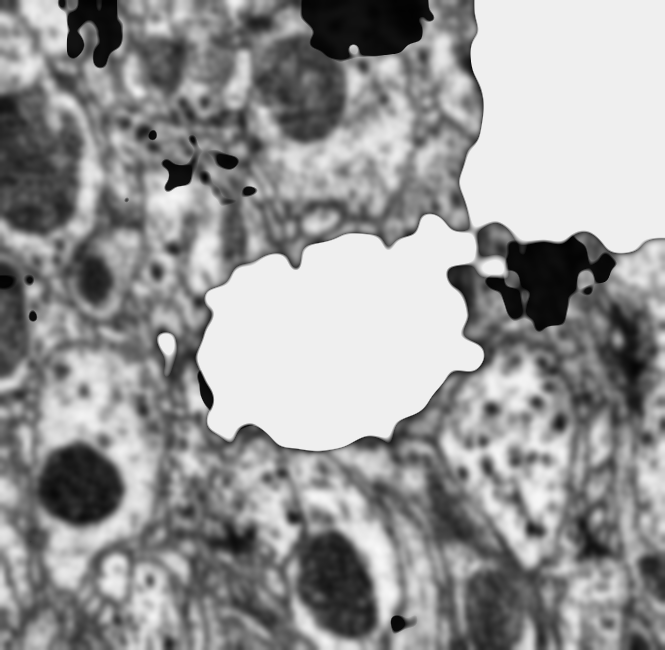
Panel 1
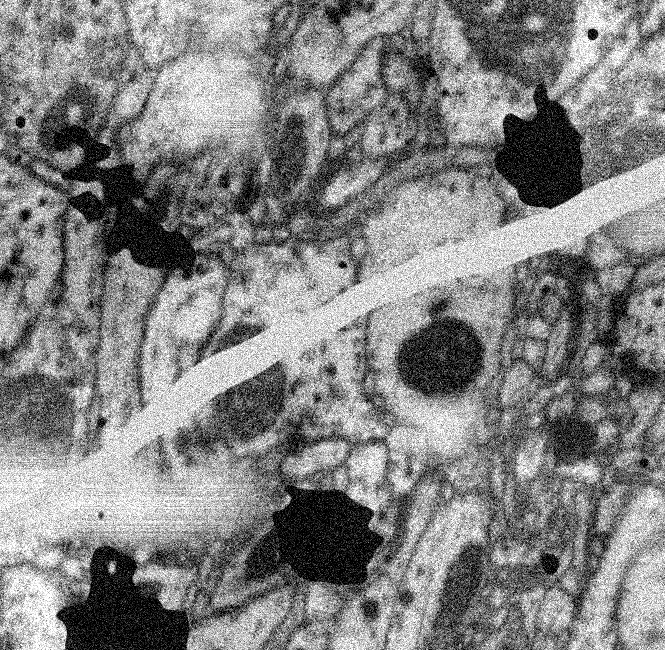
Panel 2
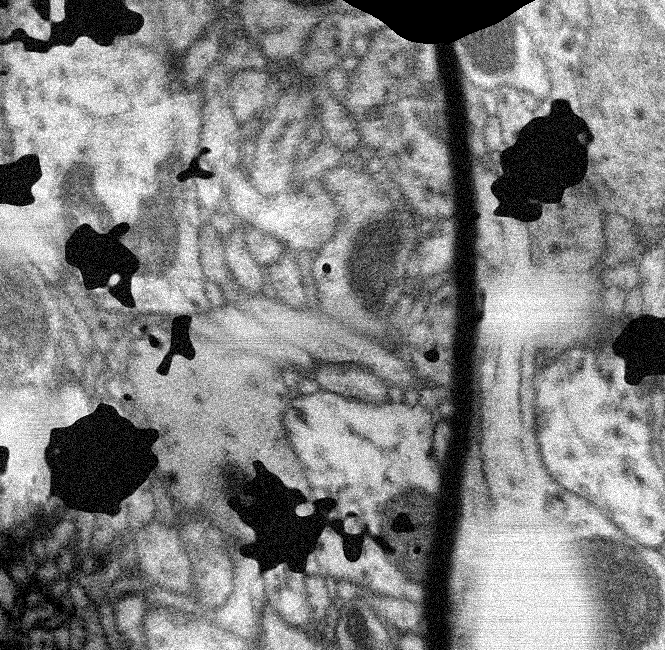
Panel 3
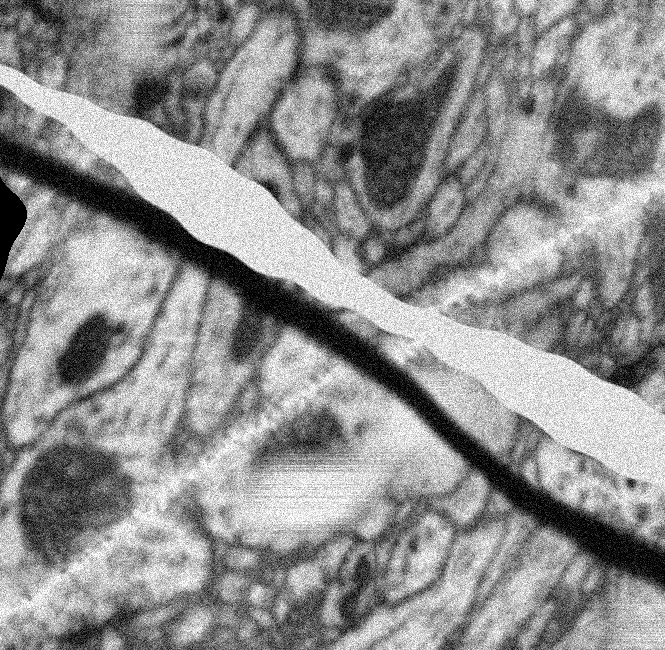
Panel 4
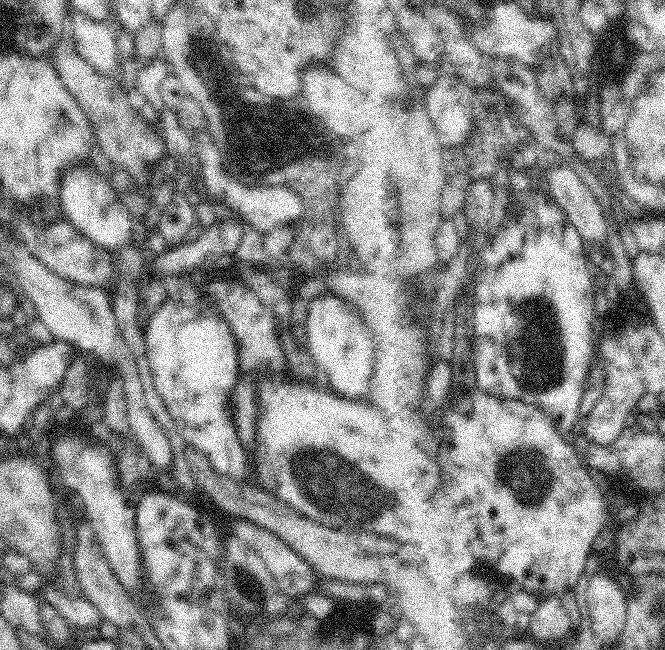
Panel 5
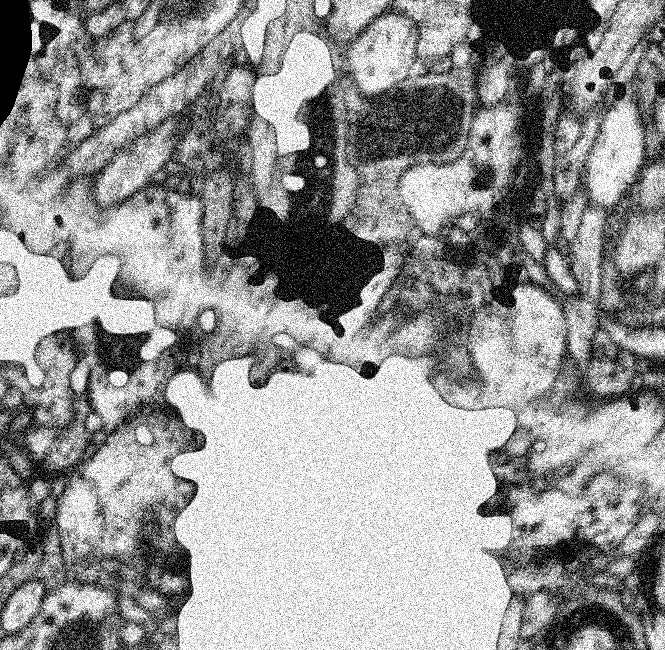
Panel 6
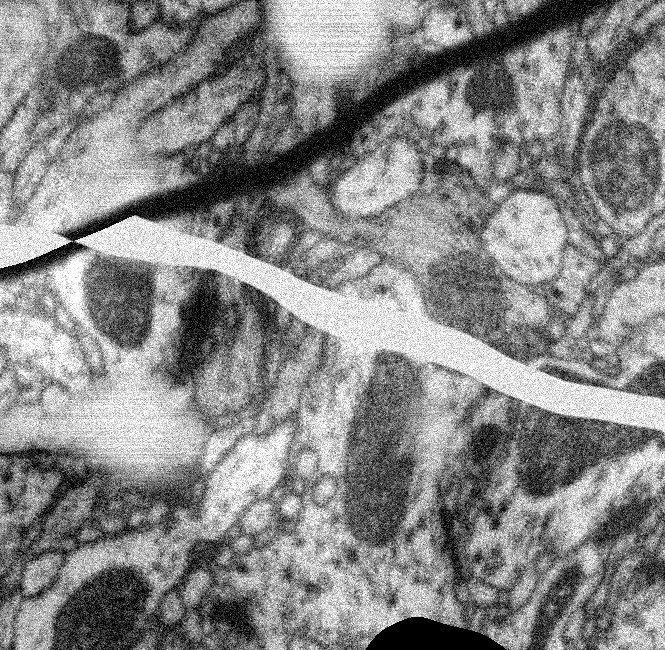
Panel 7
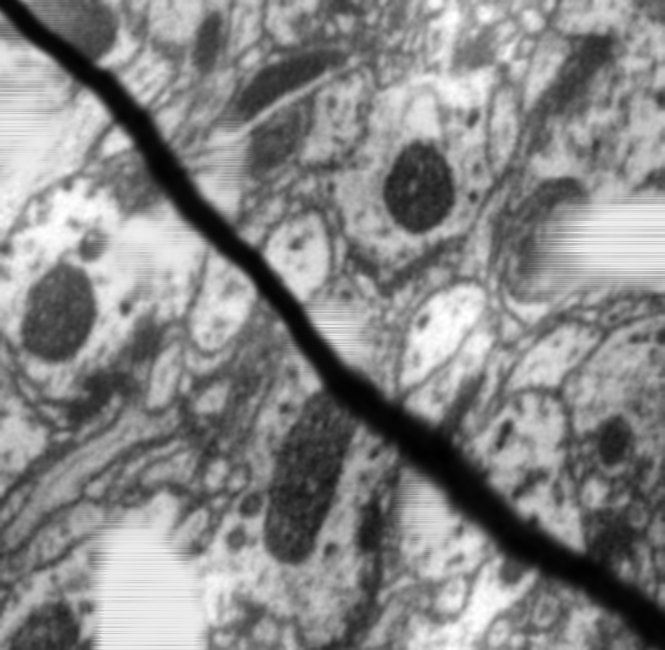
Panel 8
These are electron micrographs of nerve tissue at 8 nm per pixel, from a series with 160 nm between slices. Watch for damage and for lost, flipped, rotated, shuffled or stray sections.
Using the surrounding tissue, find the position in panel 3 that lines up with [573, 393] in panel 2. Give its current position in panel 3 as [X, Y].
[76, 558]

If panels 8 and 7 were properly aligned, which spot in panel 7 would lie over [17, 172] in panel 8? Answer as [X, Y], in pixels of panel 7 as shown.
[113, 130]

